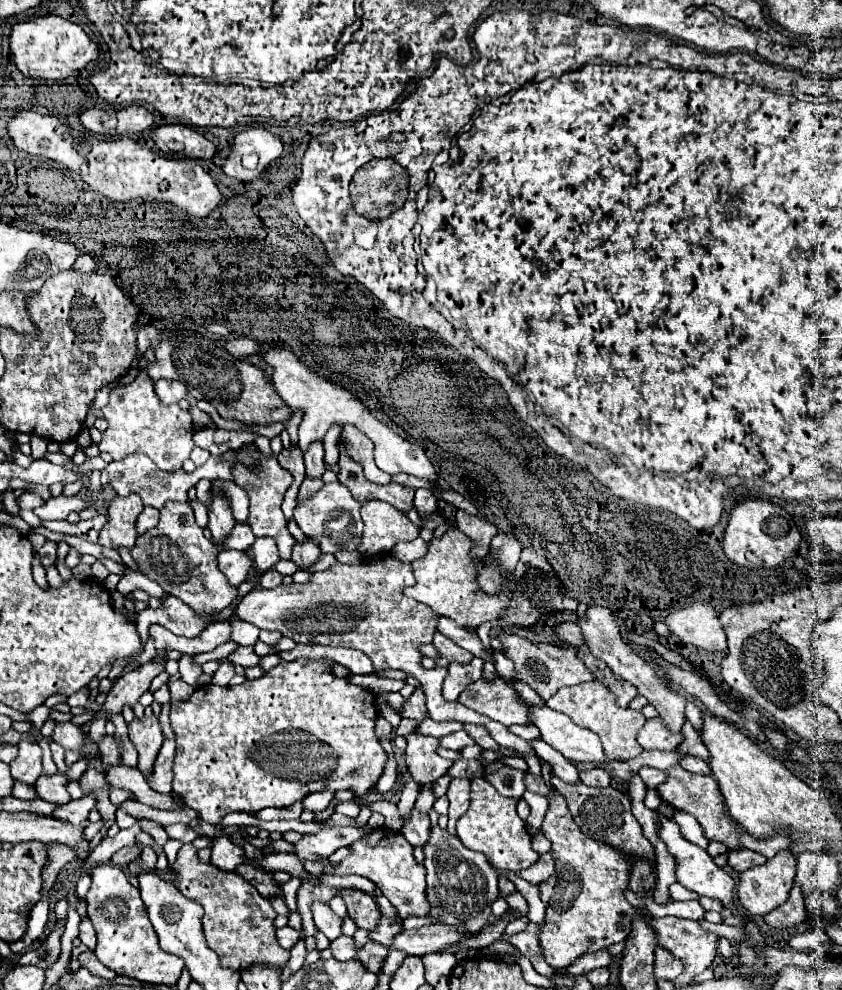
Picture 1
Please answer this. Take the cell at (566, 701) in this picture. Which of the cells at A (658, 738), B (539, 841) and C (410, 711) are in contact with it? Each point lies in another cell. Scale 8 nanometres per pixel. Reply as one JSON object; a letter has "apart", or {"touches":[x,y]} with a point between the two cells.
{"A":{"touches":[637,734]},"B":"apart","C":"apart"}

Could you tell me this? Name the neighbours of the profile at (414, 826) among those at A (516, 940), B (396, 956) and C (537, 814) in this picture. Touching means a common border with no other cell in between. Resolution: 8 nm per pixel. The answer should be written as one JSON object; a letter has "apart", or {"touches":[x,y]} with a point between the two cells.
{"A":"apart","B":"apart","C":"apart"}

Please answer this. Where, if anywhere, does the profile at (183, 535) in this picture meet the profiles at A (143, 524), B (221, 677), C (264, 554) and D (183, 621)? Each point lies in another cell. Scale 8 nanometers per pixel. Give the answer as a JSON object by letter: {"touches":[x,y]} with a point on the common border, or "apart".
{"A":{"touches":[152,527]},"B":"apart","C":"apart","D":{"touches":[184,602]}}

